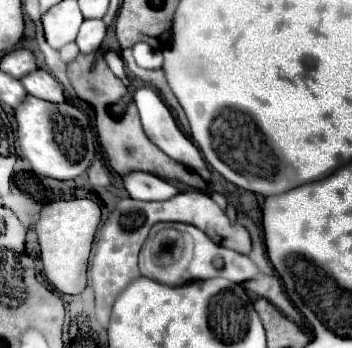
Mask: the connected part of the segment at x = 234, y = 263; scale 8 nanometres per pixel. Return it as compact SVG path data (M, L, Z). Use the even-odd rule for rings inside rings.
M184 226L182 232L194 236L194 256L188 264L188 274L192 280L226 278L240 284L260 274L258 266L248 256L214 244L202 230Z

